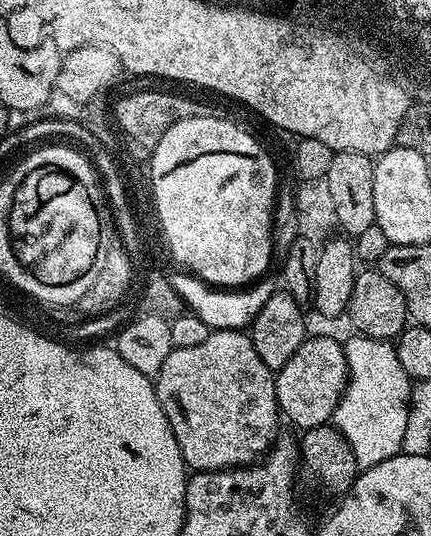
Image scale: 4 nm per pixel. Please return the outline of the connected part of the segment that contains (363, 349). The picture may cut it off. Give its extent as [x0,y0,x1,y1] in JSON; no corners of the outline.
[332,336,412,470]

